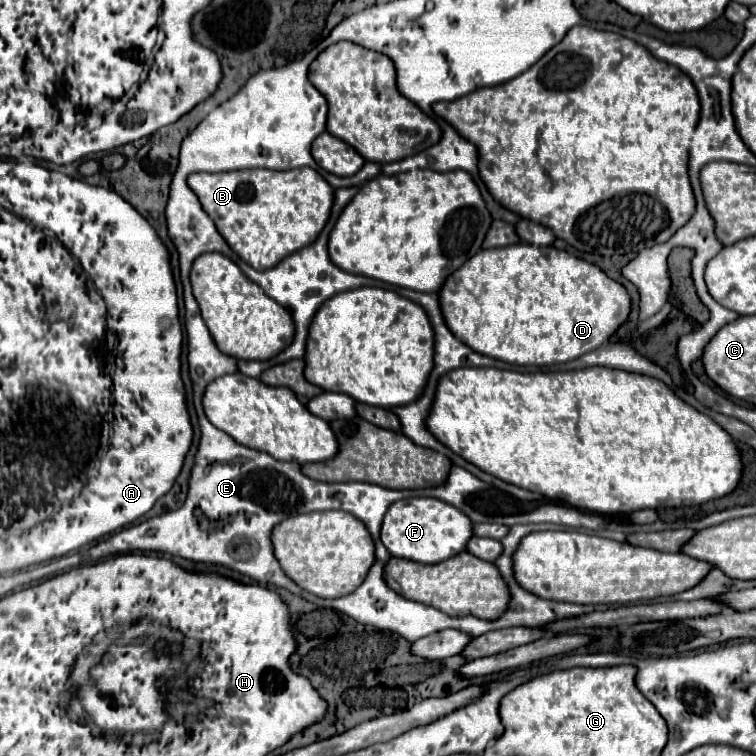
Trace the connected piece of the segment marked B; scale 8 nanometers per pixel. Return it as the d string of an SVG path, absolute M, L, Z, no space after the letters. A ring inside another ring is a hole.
M314 169L192 173L188 187L196 193L202 209L216 223L230 249L256 269L274 267L284 255L298 251L304 243L312 243L324 229L334 201L334 189Z

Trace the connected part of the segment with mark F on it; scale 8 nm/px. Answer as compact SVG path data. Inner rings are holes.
M412 497L392 503L380 527L380 539L392 557L402 557L418 563L440 563L464 551L464 543L472 537L472 521L456 511L456 507L432 499Z

